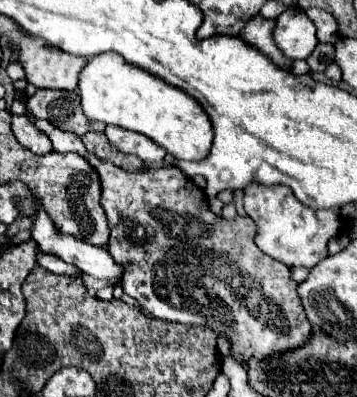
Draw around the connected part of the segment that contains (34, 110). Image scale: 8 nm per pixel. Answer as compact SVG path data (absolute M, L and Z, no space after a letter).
M37 90L27 100L27 114L33 118L45 118L59 130L67 130L77 136L93 130L103 130L103 124L85 118L77 92Z

